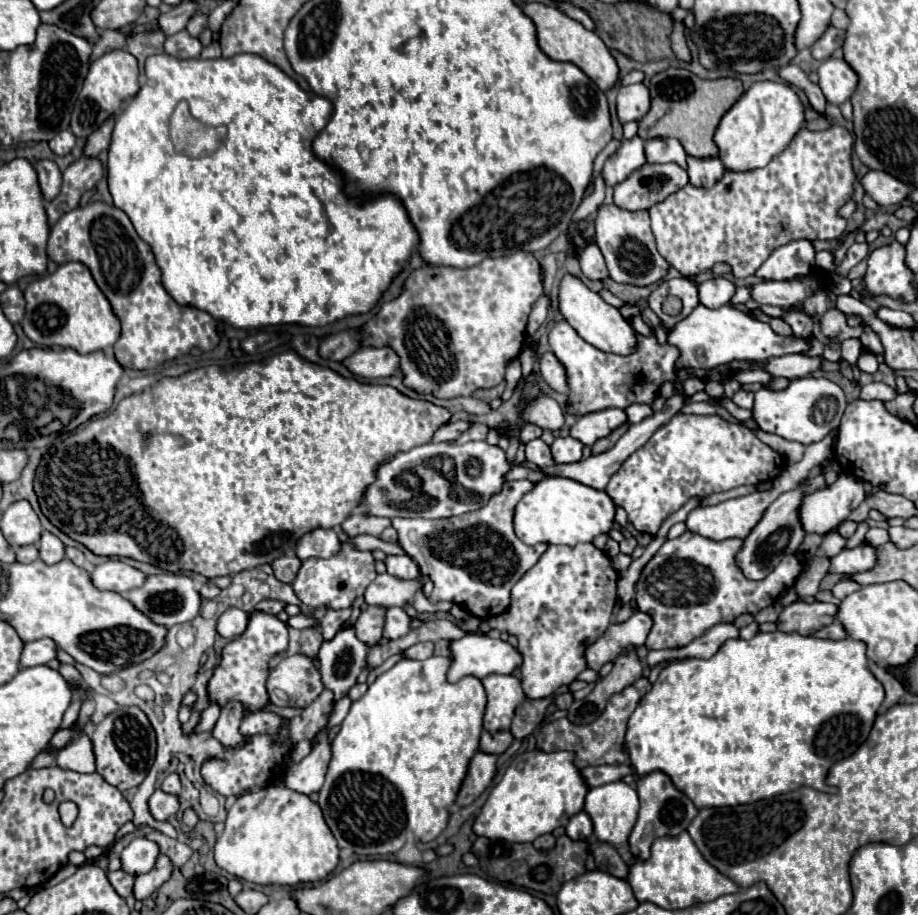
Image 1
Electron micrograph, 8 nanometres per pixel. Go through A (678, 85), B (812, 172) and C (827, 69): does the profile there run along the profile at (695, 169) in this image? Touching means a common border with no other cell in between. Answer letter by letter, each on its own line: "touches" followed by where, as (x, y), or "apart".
A: touches (701, 157)
B: touches (707, 187)
C: apart

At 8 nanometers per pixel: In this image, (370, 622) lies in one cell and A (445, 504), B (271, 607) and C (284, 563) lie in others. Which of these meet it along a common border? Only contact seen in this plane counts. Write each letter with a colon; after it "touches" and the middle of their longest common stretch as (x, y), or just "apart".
A: apart
B: apart
C: apart

